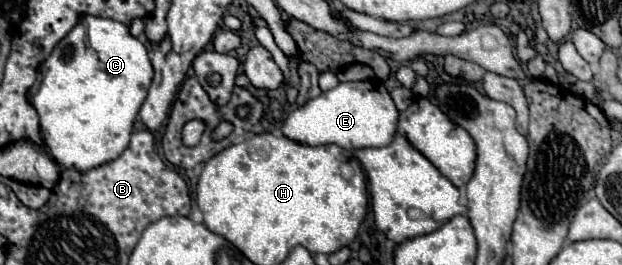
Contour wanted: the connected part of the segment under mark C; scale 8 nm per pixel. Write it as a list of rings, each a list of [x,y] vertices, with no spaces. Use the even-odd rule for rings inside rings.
[[[81,16],[79,24],[43,62],[43,80],[31,98],[41,118],[41,136],[57,164],[91,170],[129,146],[131,130],[153,78],[147,48],[129,34],[129,26],[99,16]]]

